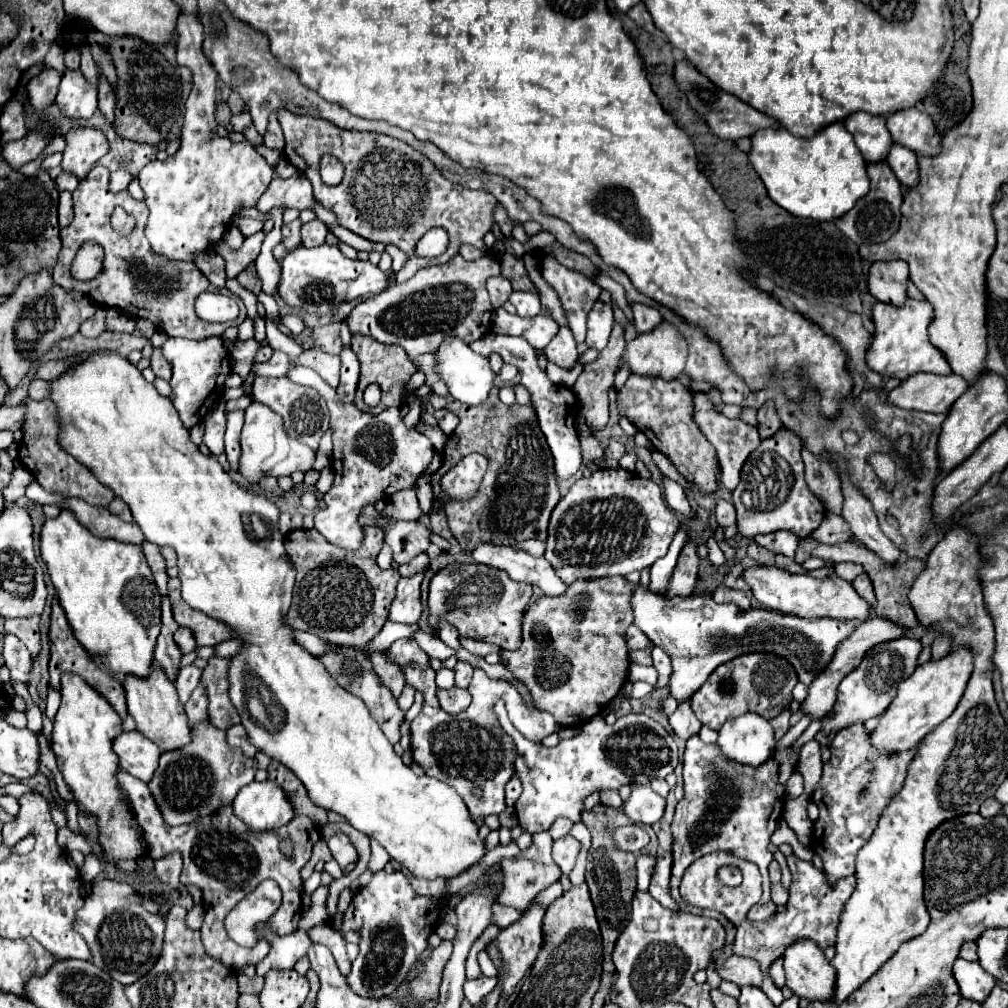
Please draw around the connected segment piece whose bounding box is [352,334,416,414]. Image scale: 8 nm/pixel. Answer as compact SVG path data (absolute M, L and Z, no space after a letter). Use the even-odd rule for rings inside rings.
M354 334L354 336L352 336L352 350L354 350L354 354L356 354L358 360L360 360L360 382L358 382L358 390L356 390L356 400L354 400L354 404L356 404L360 410L364 410L366 404L364 404L364 398L362 398L362 396L364 396L366 386L378 384L380 390L382 390L382 402L372 410L372 414L374 414L374 412L380 412L380 410L384 410L384 408L388 408L388 406L400 406L402 388L404 388L404 384L410 380L410 376L416 372L414 364L410 362L408 354L404 352L404 348L402 348L402 346L396 346L396 344L382 344L382 342L378 342L378 340L370 338L370 336Z

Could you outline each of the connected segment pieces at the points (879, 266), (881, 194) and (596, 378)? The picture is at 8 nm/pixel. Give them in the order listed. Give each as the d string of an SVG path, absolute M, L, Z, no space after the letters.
M890 260L890 262L874 262L868 276L870 294L878 302L902 306L906 296L906 282L908 282L908 264L904 260Z
M886 162L868 164L868 178L870 178L870 194L856 202L856 206L844 216L836 220L838 230L842 230L854 244L880 244L886 242L892 234L896 234L900 224L900 204L902 204L902 186L892 174Z
M614 326L608 346L598 354L598 358L594 362L582 366L582 372L580 372L574 388L572 388L572 392L578 398L578 416L584 420L584 424L590 428L592 434L600 432L608 422L608 390L614 384L614 376L616 376L620 354L624 352L624 346L626 346L624 332L618 326Z

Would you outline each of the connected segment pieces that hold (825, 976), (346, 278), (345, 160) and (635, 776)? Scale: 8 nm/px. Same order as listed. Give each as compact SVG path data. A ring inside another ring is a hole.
M796 942L784 954L786 986L800 998L830 1000L836 986L836 970L824 958L816 942Z
M322 244L318 248L296 248L286 256L282 262L280 296L290 308L328 314L342 302L386 290L390 286L390 280L392 278L378 266L362 260L350 260L338 250L338 246Z
M286 108L278 110L278 122L286 138L284 154L288 162L308 176L316 200L324 208L332 210L344 228L370 242L398 246L408 256L408 262L418 262L418 270L430 264L448 262L456 256L460 244L472 244L474 248L490 254L490 248L484 244L484 234L494 222L492 210L496 200L486 190L466 190L448 182L426 156L392 136L376 132L348 132L324 118L300 116ZM322 154L336 156L346 168L344 180L336 188L326 186L320 180L318 162ZM434 226L448 230L450 244L446 252L440 254L440 258L416 256L414 248L418 240Z
M504 702L494 704L500 726L512 736L518 748L516 774L522 780L524 792L516 802L518 824L534 834L548 830L560 816L580 822L584 810L584 798L594 790L614 788L624 784L648 784L654 778L666 778L678 764L678 748L674 736L668 734L656 720L644 714L620 716L614 726L608 726L602 716L592 718L582 726L582 732L574 738L560 740L554 748L546 748L540 742L524 738L508 720Z

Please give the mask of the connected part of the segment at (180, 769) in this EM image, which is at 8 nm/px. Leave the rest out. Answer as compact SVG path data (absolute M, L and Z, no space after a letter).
M210 722L196 724L192 734L194 734L192 742L188 746L184 746L184 750L174 750L174 752L168 752L168 754L160 756L160 766L158 766L152 782L148 784L154 800L158 802L160 810L164 814L164 820L170 826L194 822L196 818L200 818L204 814L216 812L220 808L220 804L230 804L234 800L234 796L238 794L238 790L254 780L254 772L258 768L254 758L248 758L238 748L232 748L226 742L226 732L214 728Z

